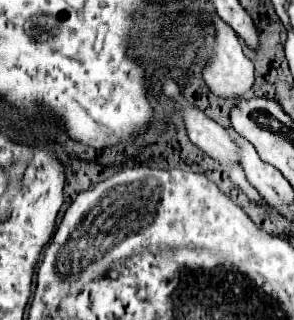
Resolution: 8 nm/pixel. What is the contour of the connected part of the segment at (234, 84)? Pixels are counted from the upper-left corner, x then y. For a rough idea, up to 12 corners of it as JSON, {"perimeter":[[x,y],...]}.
{"perimeter":[[219,17],[203,79],[217,97],[237,101],[253,87],[253,63]]}

